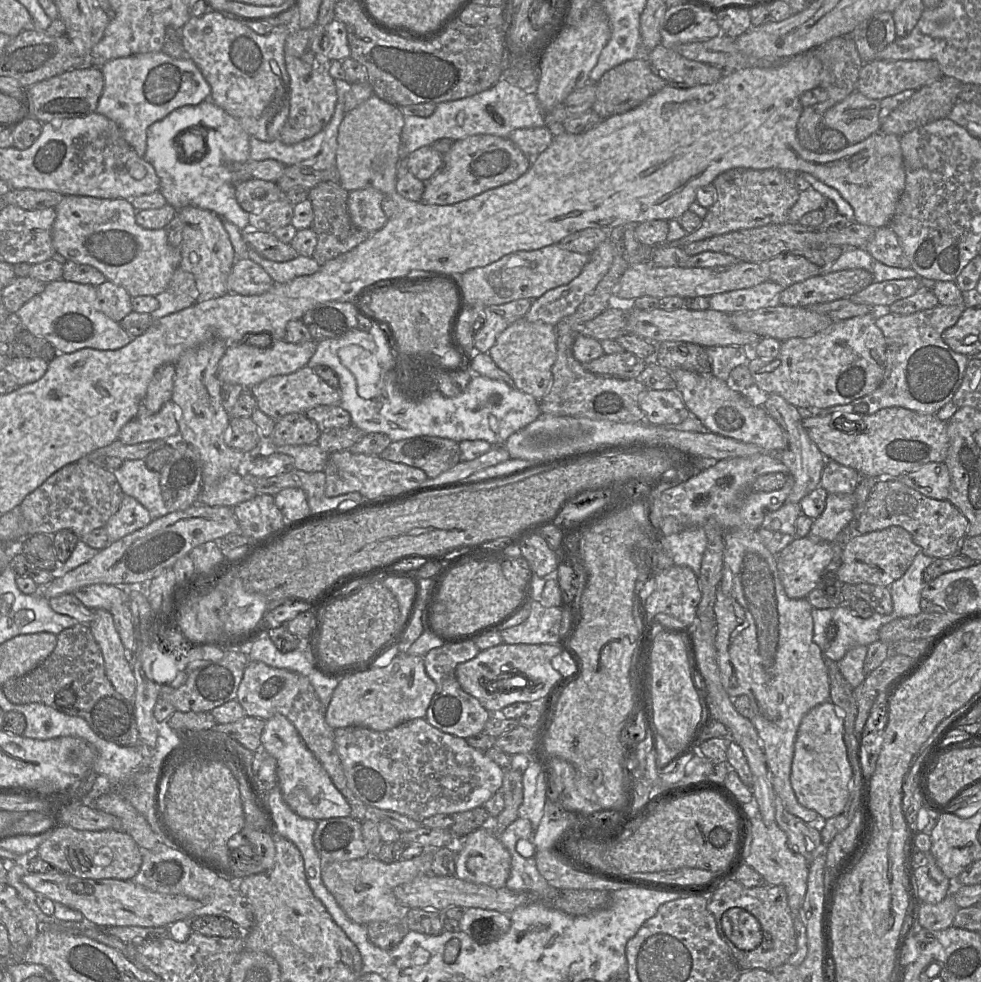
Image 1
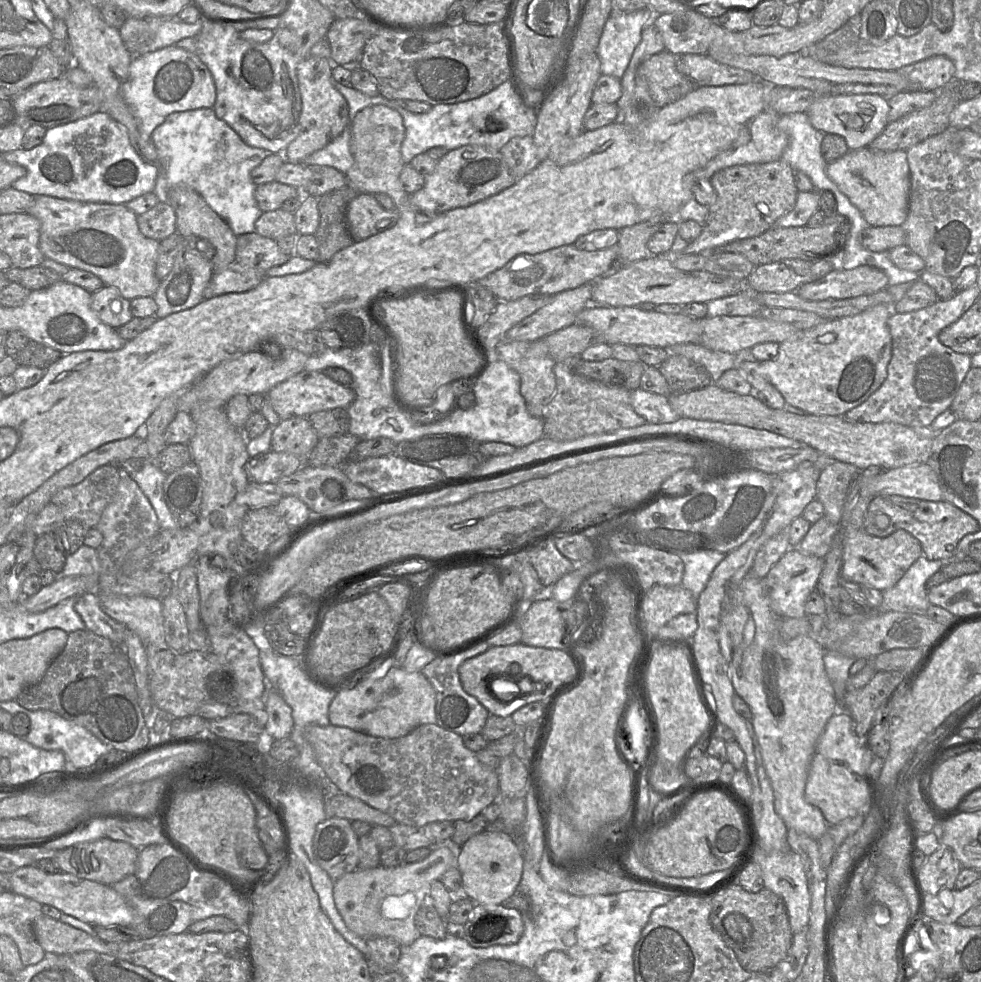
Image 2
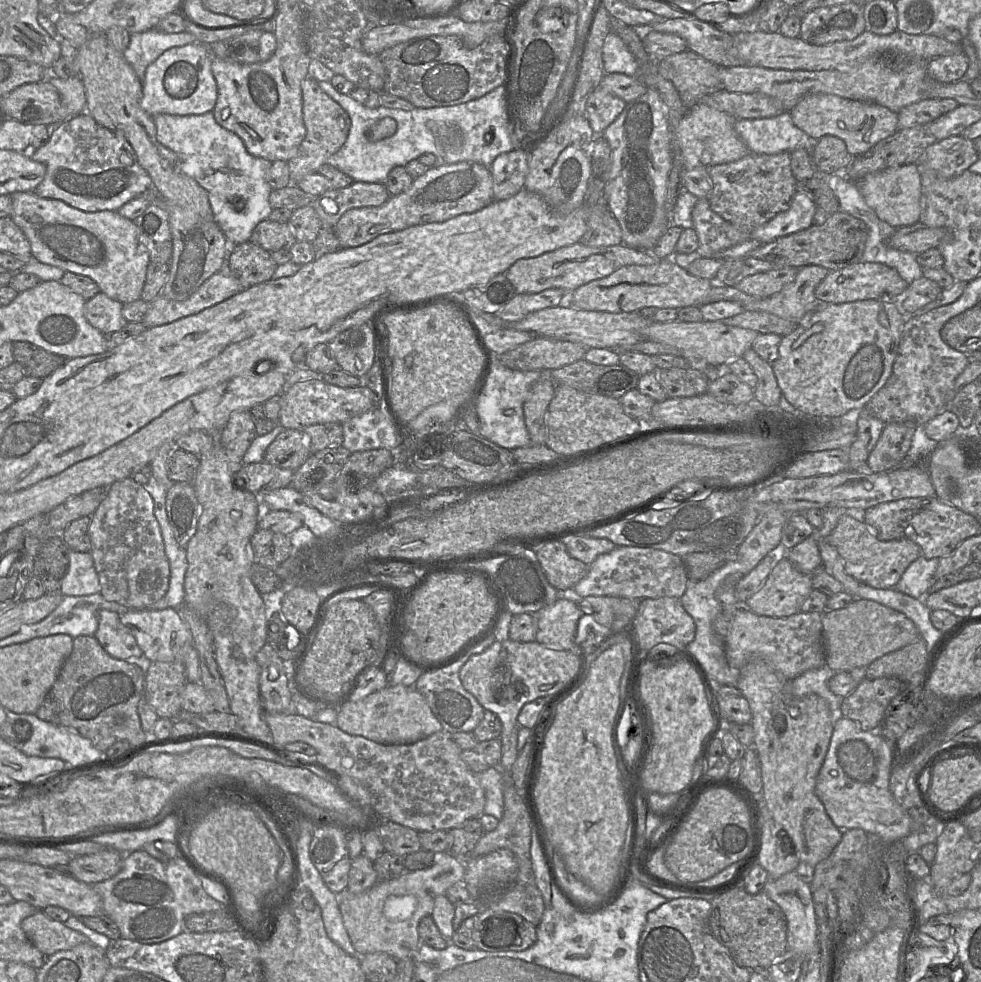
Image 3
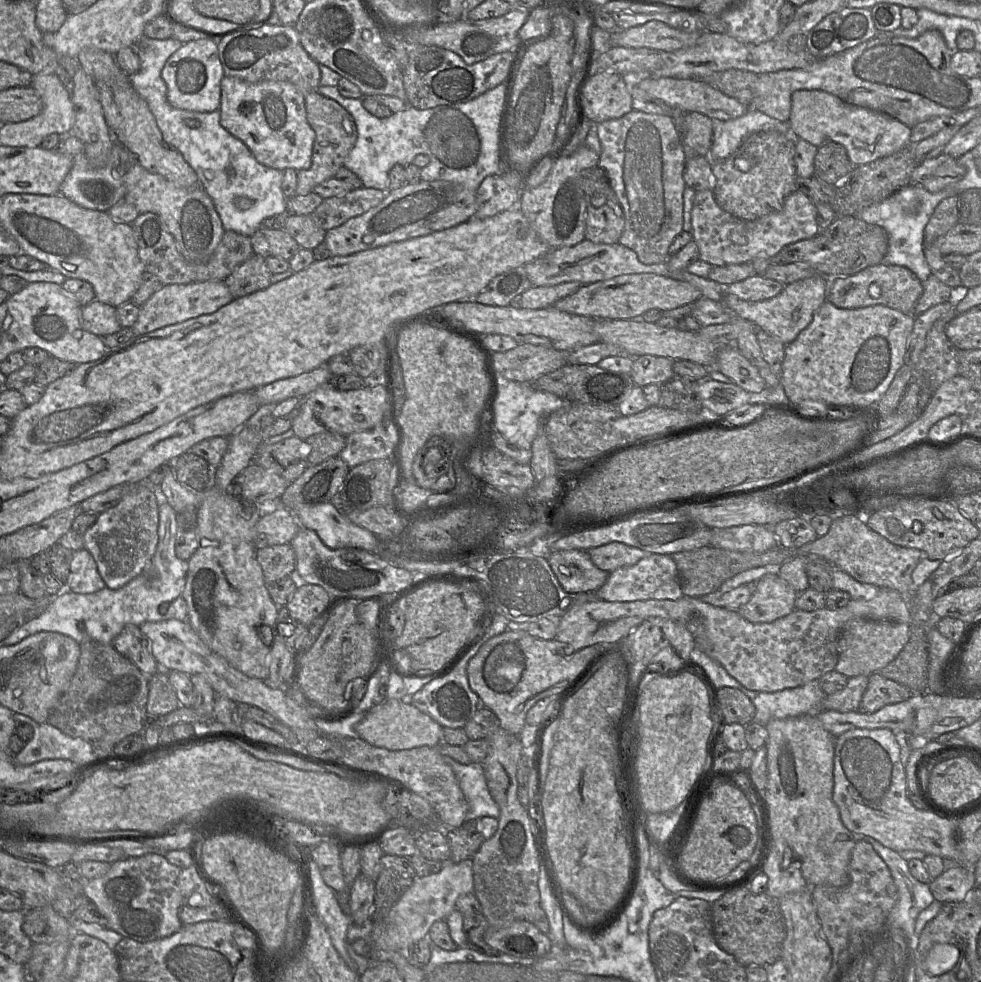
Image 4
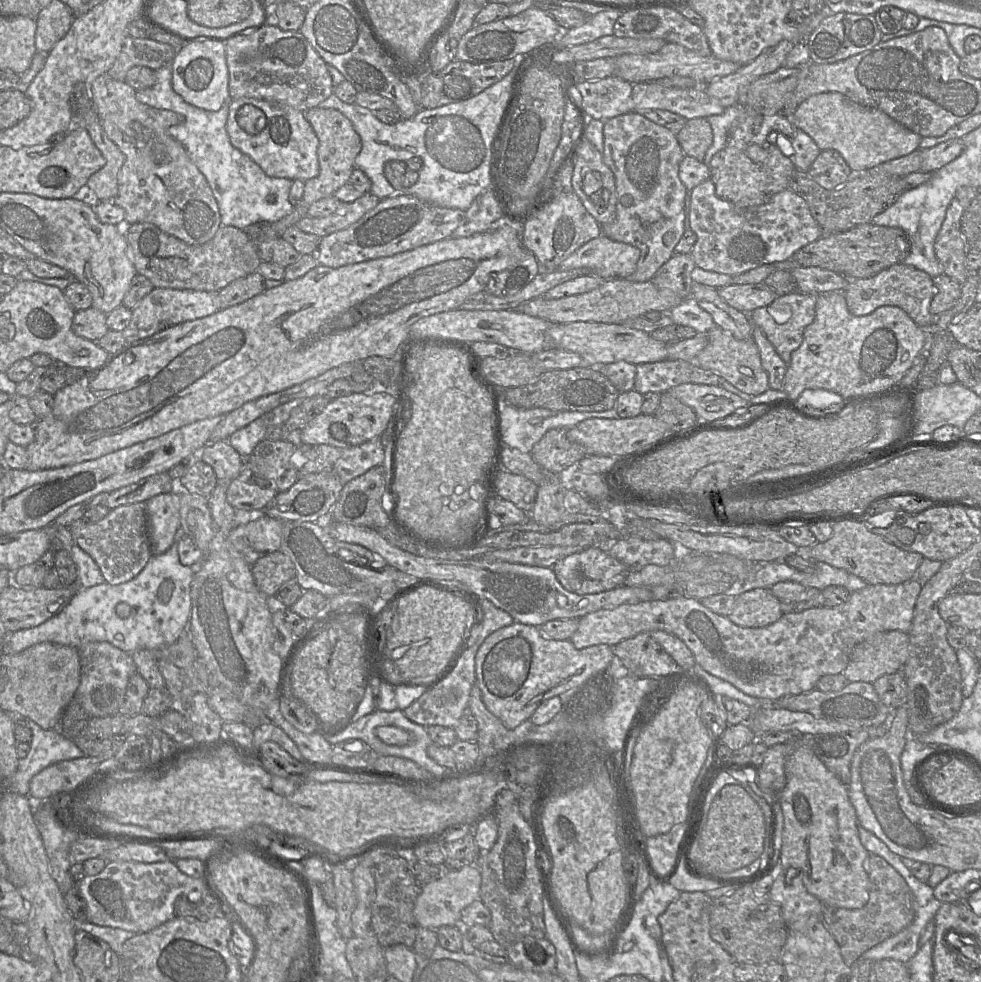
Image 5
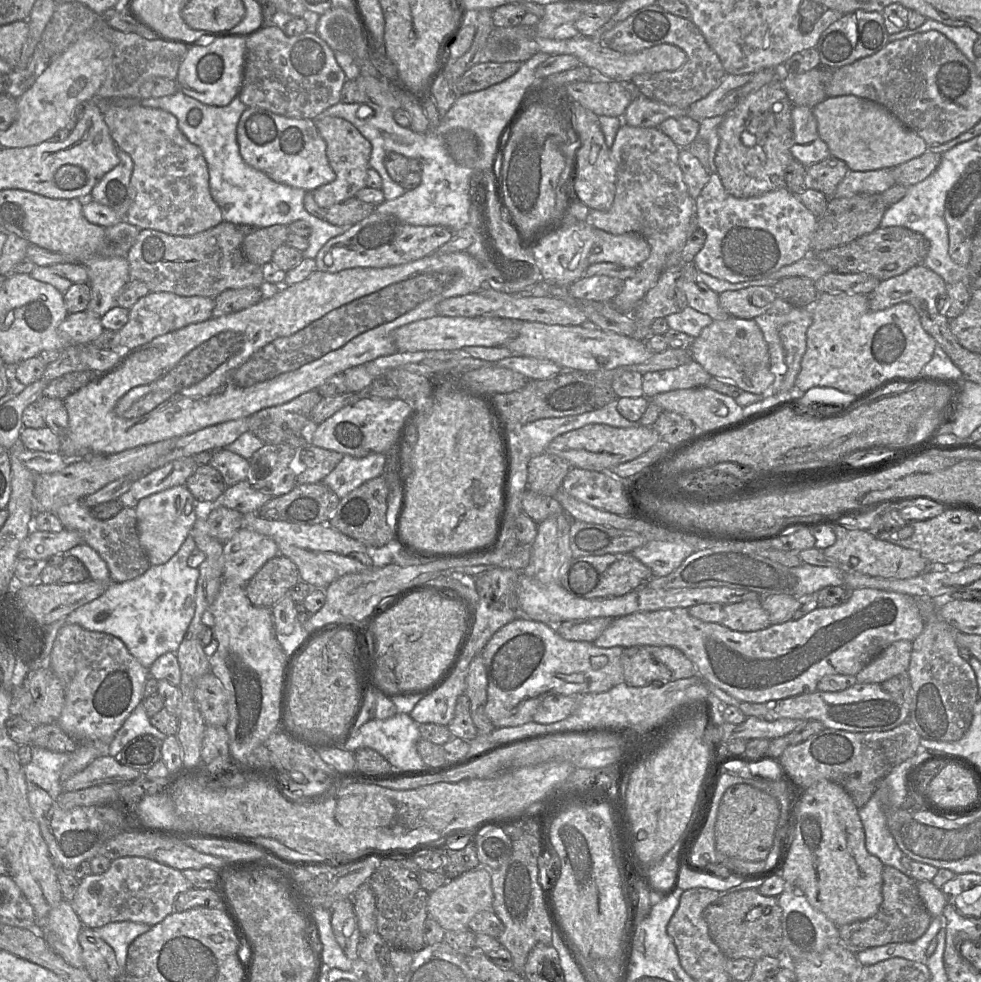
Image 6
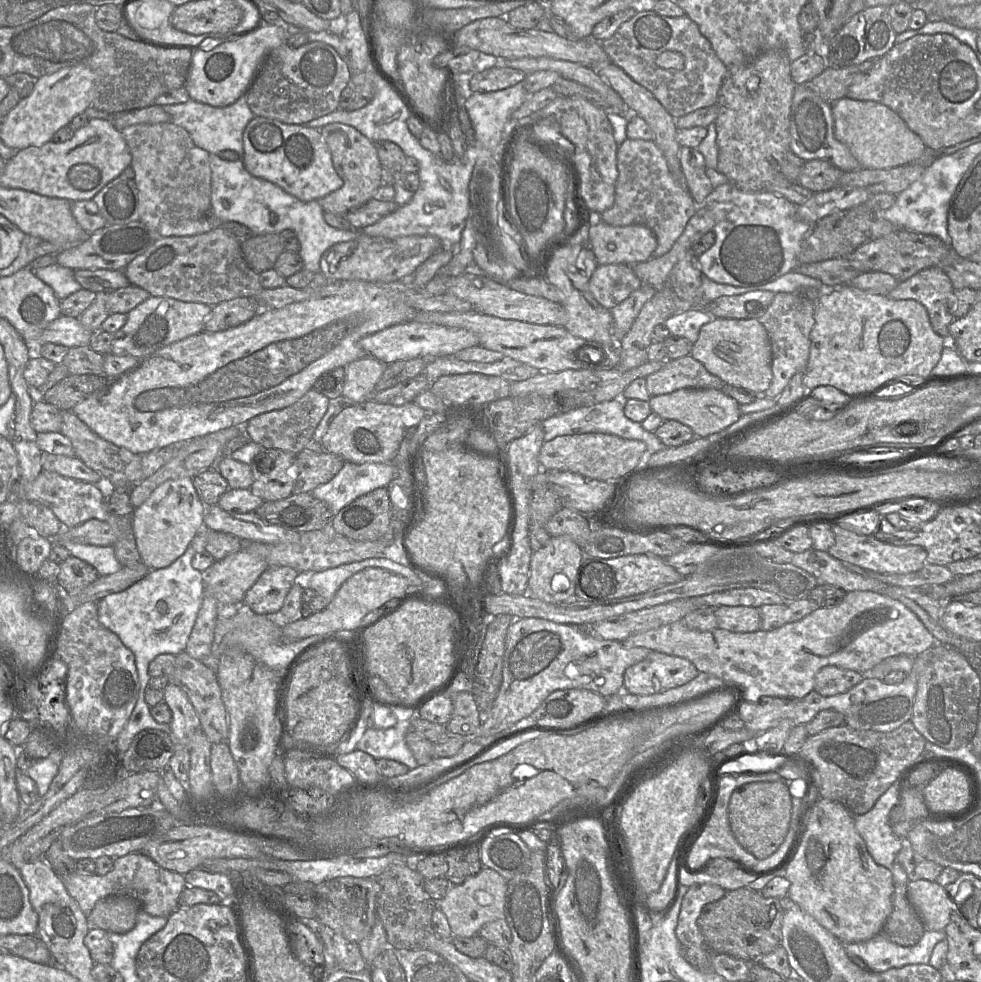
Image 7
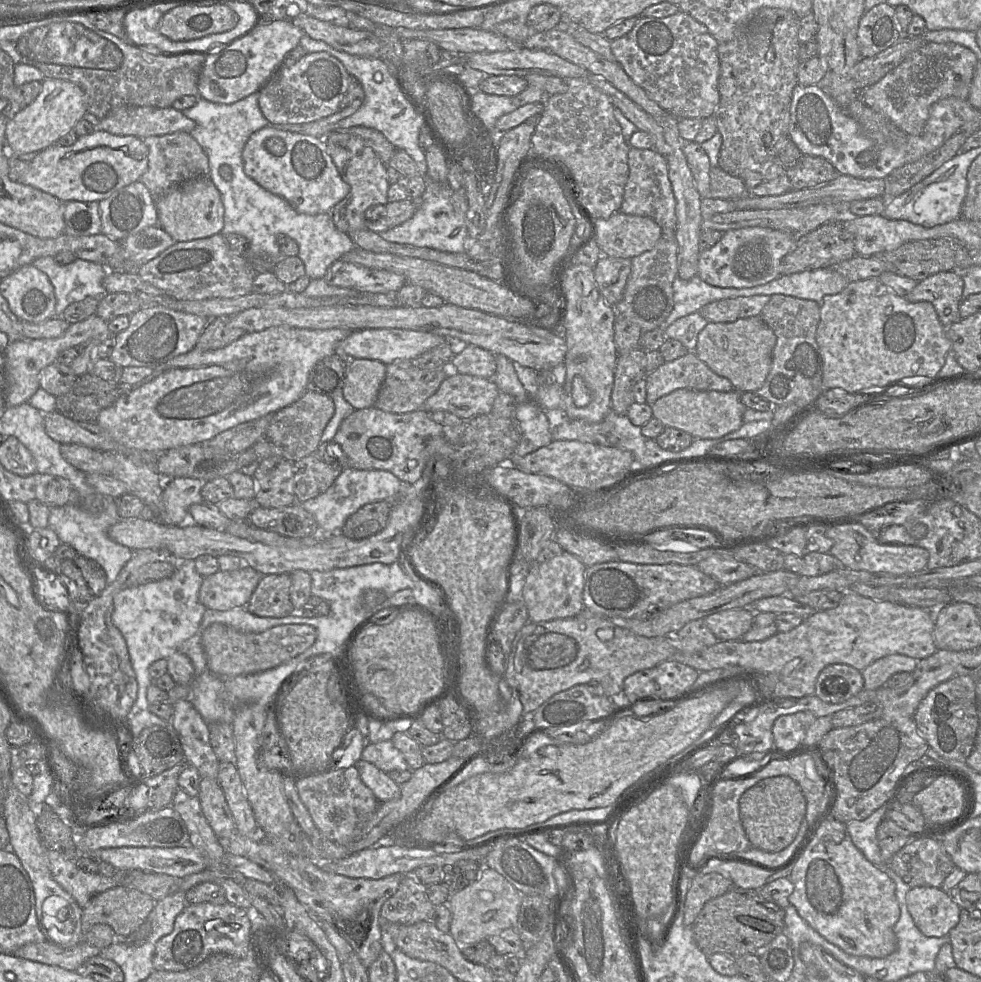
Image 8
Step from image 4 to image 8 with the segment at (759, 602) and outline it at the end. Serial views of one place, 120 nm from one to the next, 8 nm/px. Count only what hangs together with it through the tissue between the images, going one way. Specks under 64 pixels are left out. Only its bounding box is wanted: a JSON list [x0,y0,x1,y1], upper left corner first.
[703,608,754,641]

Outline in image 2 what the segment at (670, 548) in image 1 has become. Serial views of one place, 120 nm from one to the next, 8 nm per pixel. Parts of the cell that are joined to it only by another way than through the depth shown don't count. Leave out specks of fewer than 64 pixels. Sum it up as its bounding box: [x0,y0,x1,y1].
[678,550,726,598]

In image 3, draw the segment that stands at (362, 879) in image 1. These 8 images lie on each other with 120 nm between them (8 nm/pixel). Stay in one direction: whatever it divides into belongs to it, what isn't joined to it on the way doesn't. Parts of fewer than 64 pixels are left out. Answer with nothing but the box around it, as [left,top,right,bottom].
[336,851,465,960]

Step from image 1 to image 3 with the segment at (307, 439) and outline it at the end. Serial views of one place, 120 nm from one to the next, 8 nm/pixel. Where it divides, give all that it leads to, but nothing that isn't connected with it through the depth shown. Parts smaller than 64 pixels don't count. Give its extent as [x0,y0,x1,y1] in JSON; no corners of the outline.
[264,429,310,471]

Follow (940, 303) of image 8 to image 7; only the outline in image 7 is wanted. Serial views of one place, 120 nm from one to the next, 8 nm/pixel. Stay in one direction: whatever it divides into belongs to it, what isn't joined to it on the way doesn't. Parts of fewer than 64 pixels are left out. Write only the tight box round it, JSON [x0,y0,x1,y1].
[888,267,956,340]

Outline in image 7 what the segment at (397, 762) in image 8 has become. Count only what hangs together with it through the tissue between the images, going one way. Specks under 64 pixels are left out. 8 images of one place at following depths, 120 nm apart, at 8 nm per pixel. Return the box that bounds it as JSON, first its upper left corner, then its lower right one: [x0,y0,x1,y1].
[356,724,419,770]

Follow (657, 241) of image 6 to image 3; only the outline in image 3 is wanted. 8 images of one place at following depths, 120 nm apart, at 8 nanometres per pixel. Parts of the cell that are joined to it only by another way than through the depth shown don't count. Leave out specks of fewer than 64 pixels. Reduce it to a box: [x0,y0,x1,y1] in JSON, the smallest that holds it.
[597,88,673,250]

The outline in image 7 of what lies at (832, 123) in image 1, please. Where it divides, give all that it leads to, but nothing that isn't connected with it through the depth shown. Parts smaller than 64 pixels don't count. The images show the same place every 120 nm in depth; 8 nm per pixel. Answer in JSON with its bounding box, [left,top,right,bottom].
[831,97,927,169]

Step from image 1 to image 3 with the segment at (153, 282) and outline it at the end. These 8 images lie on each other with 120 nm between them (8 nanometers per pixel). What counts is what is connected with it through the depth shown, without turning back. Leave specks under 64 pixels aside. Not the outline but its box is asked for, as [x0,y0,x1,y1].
[10,192,151,304]

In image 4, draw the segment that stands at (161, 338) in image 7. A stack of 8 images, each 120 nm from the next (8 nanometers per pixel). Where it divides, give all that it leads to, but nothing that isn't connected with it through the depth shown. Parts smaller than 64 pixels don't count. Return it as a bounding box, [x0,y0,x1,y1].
[132,280,233,337]

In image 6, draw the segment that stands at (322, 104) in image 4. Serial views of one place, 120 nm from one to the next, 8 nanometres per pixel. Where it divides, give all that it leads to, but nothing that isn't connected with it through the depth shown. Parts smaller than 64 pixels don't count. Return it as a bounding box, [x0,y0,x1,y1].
[242,117,371,266]

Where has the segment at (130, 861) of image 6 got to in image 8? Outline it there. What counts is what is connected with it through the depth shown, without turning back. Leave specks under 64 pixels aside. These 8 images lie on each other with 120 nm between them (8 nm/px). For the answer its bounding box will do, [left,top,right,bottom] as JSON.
[47,851,127,908]

